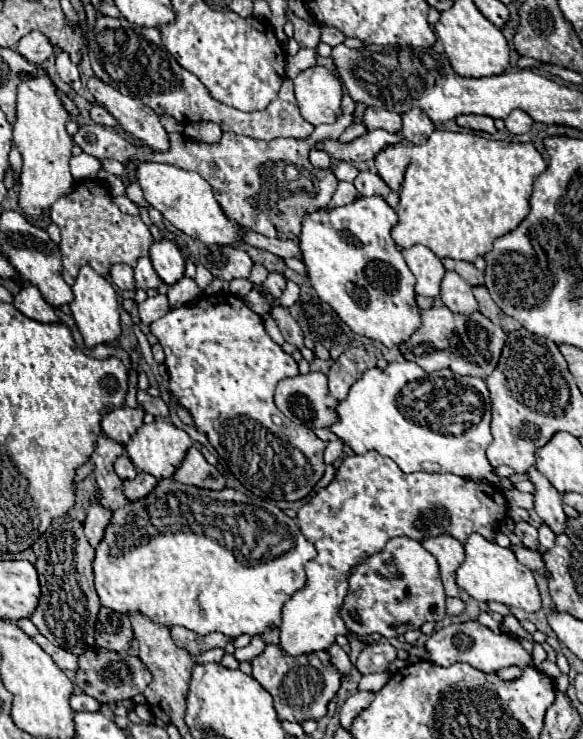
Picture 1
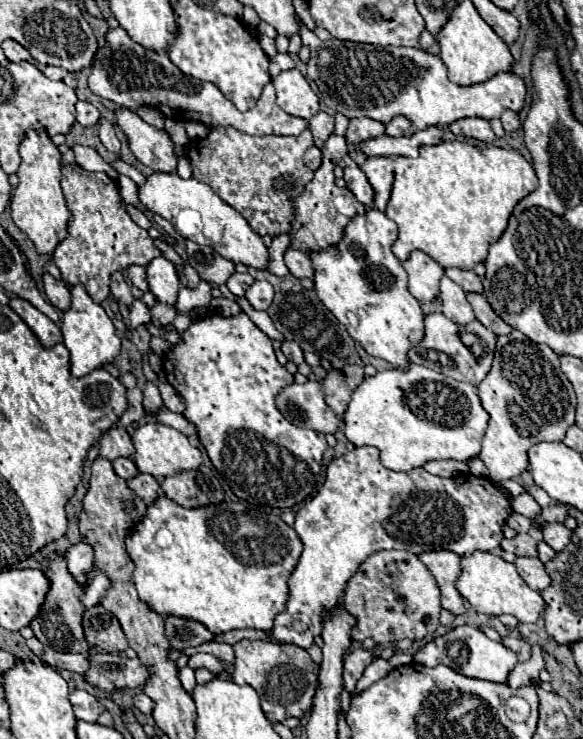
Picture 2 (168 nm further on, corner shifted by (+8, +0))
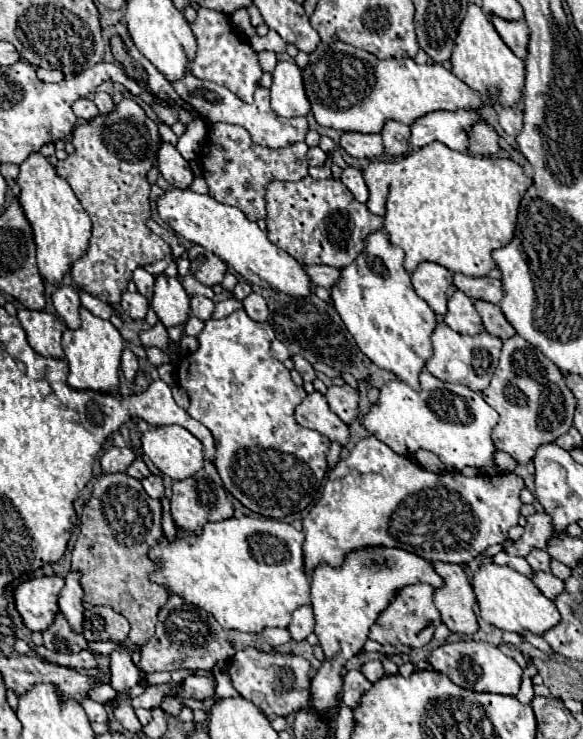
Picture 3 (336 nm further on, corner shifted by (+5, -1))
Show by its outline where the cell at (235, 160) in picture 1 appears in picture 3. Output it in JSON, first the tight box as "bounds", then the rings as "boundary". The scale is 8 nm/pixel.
{"bounds":[201,124,307,220],"boundary":[[[211,124],[209,138],[201,152],[203,178],[209,186],[209,196],[221,204],[237,206],[249,220],[265,218],[265,190],[271,180],[301,180],[307,176],[307,144],[297,142],[283,150],[263,148],[253,144],[249,132],[233,124]]]}

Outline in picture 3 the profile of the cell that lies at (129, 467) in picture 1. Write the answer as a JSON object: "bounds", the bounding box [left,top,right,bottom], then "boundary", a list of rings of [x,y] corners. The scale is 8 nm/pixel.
{"bounds":[127,458,151,480],"boundary":[[[135,458],[135,462],[127,468],[127,474],[133,476],[133,478],[137,478],[137,480],[143,480],[143,478],[147,478],[151,472],[149,472],[149,468],[145,466],[145,462],[143,462],[141,458]]]}

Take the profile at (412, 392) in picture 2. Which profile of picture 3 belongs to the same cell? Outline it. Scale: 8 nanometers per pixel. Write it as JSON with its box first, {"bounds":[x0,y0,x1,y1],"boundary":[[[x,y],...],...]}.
{"bounds":[363,370,499,472],"boundary":[[[427,370],[421,372],[421,392],[415,392],[401,380],[393,380],[381,388],[381,398],[379,404],[371,406],[369,414],[363,418],[363,426],[381,442],[391,446],[397,454],[407,454],[411,456],[415,450],[425,448],[437,454],[437,458],[445,464],[449,472],[459,472],[465,466],[473,468],[495,468],[495,444],[491,440],[491,430],[495,426],[495,420],[499,420],[499,414],[483,400],[481,392],[473,392],[463,384],[449,384]]]}

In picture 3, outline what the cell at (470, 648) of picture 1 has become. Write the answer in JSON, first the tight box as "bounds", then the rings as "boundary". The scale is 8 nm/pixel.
{"bounds":[429,640,523,696],"boundary":[[[459,640],[453,644],[439,646],[431,652],[429,658],[431,666],[449,676],[451,682],[465,690],[473,692],[491,692],[491,694],[505,694],[505,696],[517,696],[519,686],[521,686],[521,674],[523,668],[509,656],[505,656],[497,646],[487,644],[487,642],[475,642],[475,640]]]}

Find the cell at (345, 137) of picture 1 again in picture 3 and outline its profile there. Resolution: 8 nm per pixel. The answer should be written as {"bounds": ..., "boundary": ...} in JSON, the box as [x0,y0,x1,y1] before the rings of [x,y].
{"bounds":[265,176,383,268],"boundary":[[[311,176],[301,178],[297,182],[281,182],[273,180],[267,186],[265,192],[265,202],[267,202],[267,238],[289,252],[297,262],[303,266],[313,266],[313,264],[325,264],[333,268],[345,268],[349,266],[363,250],[365,250],[365,240],[369,234],[377,232],[383,228],[383,218],[375,216],[369,212],[369,208],[361,202],[355,202],[351,198],[351,192],[343,186],[341,180],[315,180]]]}

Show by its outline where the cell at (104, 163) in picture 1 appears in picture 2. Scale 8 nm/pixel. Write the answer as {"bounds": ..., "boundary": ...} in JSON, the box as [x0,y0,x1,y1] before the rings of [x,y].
{"bounds":[72,145,118,181],"boundary":[[[74,145],[72,149],[74,149],[74,153],[76,153],[76,163],[78,163],[82,169],[86,169],[86,171],[102,171],[102,173],[106,173],[108,177],[112,177],[114,181],[118,179],[118,171],[116,171],[112,165],[108,165],[108,163],[96,153],[96,149],[92,149],[92,147],[82,147],[82,145]]]}

